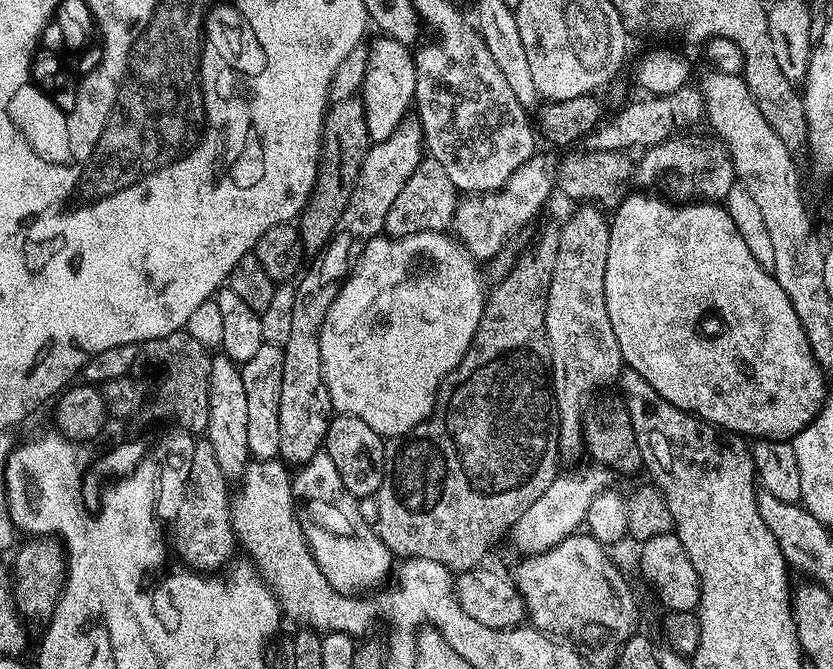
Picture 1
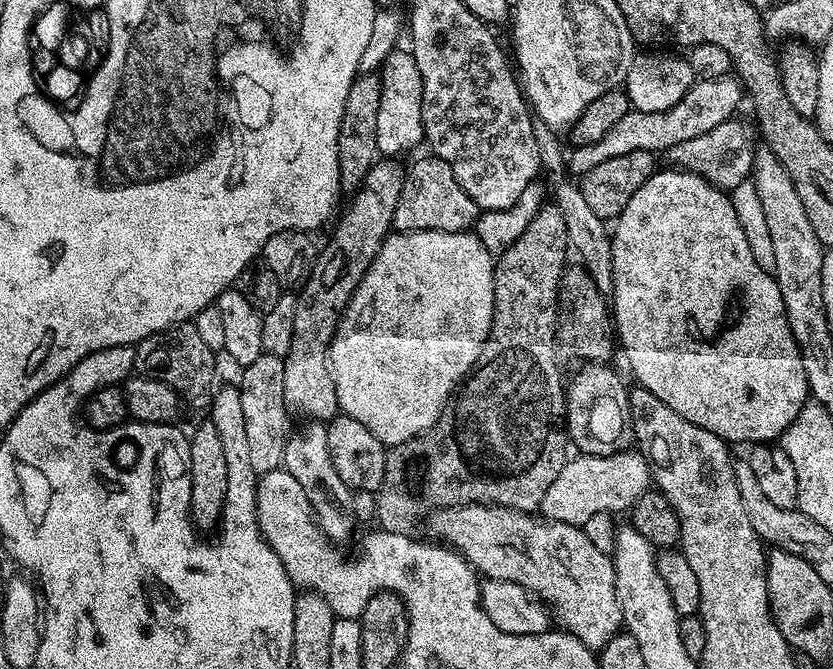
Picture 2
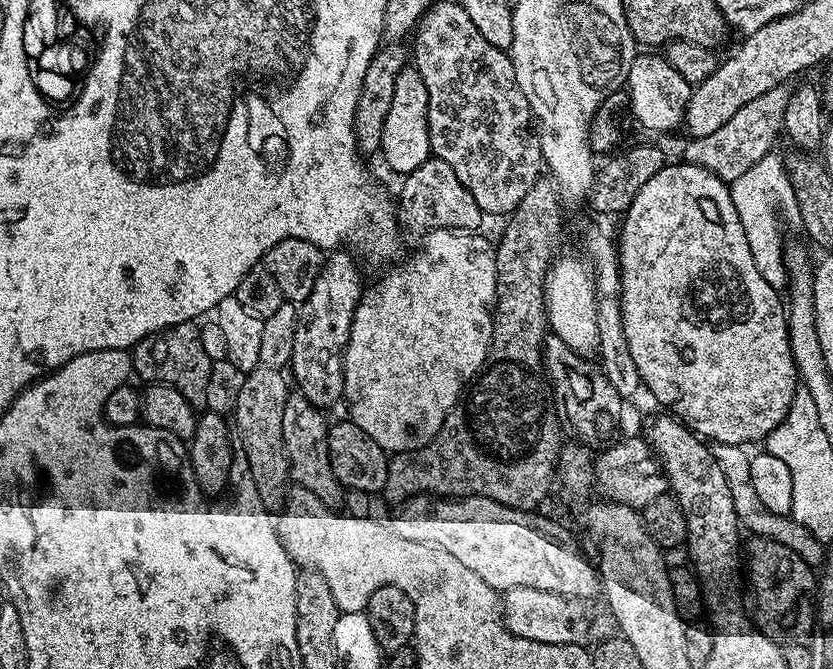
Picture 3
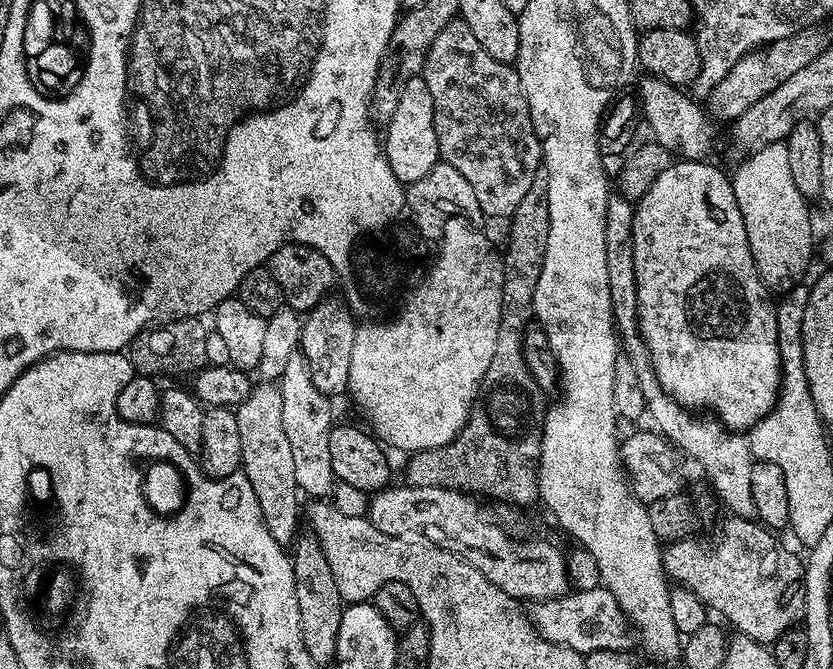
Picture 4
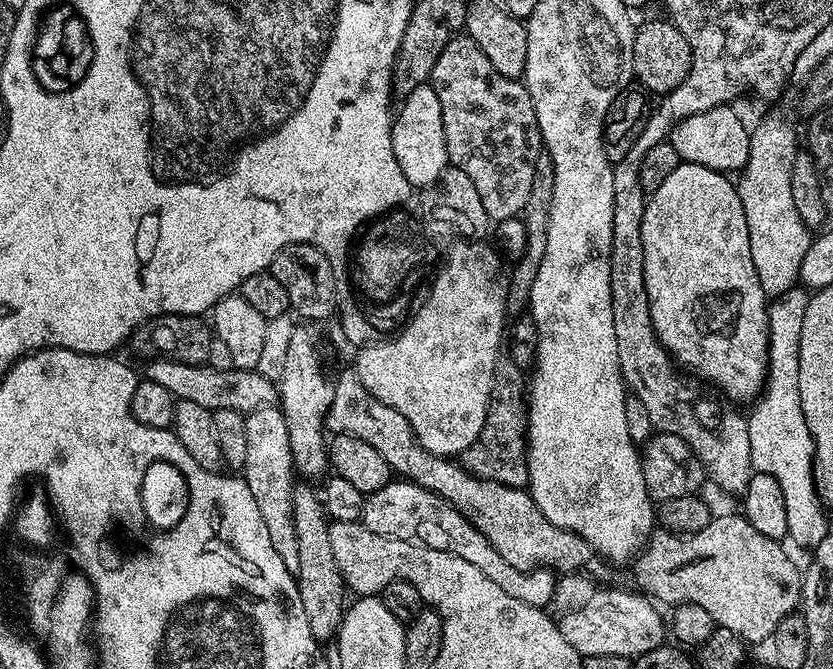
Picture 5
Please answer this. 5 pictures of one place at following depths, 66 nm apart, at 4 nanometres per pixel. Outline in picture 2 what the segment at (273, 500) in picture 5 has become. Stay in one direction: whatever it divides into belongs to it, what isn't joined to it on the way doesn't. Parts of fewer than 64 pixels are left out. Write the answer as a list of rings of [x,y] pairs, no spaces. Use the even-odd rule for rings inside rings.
[[[265,354],[243,365],[241,372],[244,373],[240,376],[238,387],[242,398],[242,415],[246,422],[246,442],[250,445],[250,466],[254,466],[256,473],[263,474],[283,465],[290,435],[290,413],[282,390],[284,362],[281,357]]]

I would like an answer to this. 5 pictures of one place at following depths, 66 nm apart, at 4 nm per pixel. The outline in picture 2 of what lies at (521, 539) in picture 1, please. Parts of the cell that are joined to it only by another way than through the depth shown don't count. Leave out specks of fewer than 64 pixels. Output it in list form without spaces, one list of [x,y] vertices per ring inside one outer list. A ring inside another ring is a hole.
[[[639,450],[615,452],[609,456],[576,454],[565,459],[562,470],[558,470],[558,478],[550,482],[550,490],[546,490],[546,498],[542,498],[538,512],[541,517],[561,524],[583,526],[588,518],[599,512],[627,513],[634,502],[649,491],[652,483],[648,461]]]

